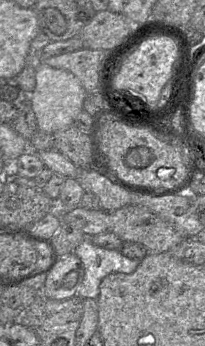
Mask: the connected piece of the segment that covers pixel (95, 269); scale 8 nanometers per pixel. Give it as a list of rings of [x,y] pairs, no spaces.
[[[87,237],[73,253],[80,258],[84,268],[84,278],[77,291],[77,296],[82,299],[97,299],[100,283],[108,274],[113,272],[130,274],[141,262],[139,259],[124,256],[120,250],[96,246]]]

